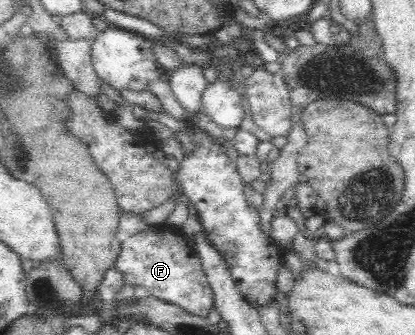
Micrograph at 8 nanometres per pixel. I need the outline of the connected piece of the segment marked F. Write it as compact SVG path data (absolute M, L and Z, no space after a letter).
M167 224L152 226L147 232L139 232L121 245L115 262L116 269L133 288L141 286L149 294L197 317L207 318L214 305L214 295L208 283L197 251L181 237L181 232Z

